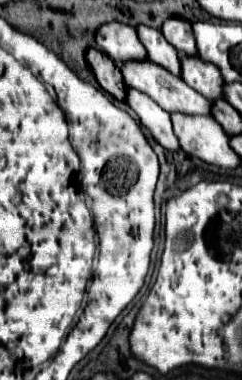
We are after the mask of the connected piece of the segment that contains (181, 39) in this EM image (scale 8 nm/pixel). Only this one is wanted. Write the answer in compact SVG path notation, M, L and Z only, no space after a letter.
M171 19L163 23L163 35L165 39L183 55L197 55L197 43L195 43L195 35L191 29L189 21L183 19Z

